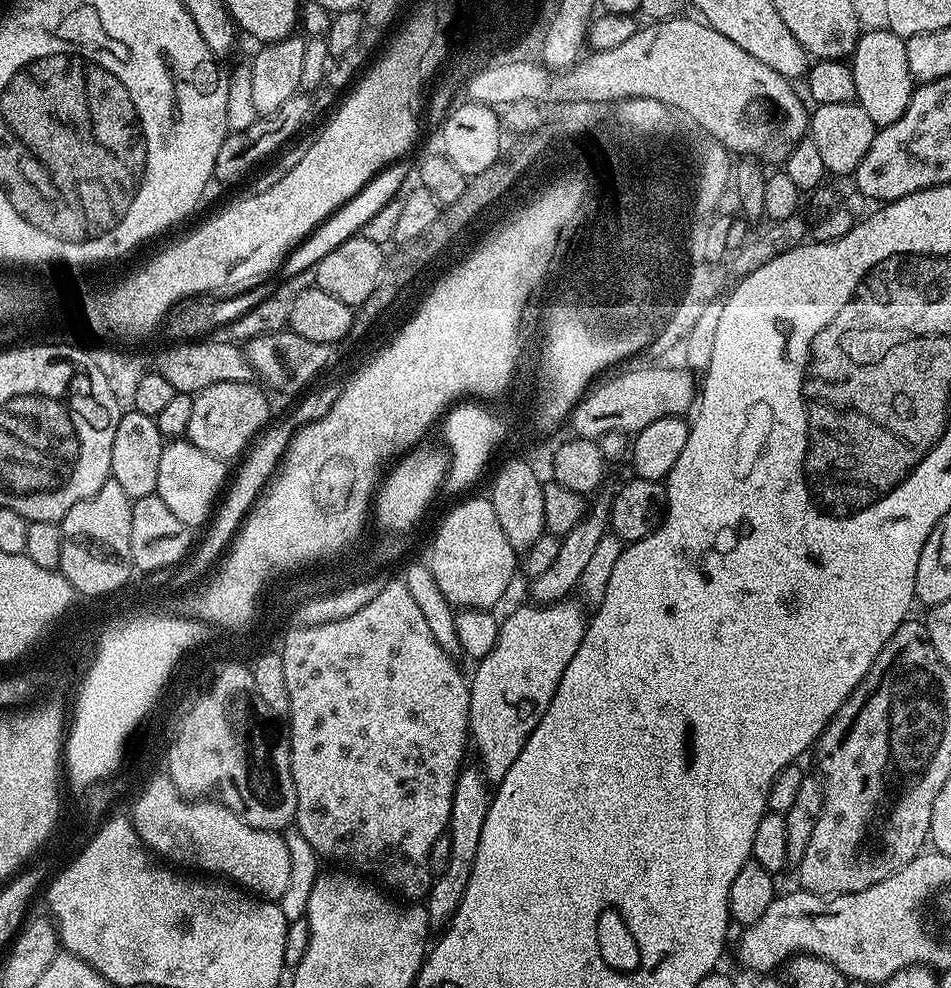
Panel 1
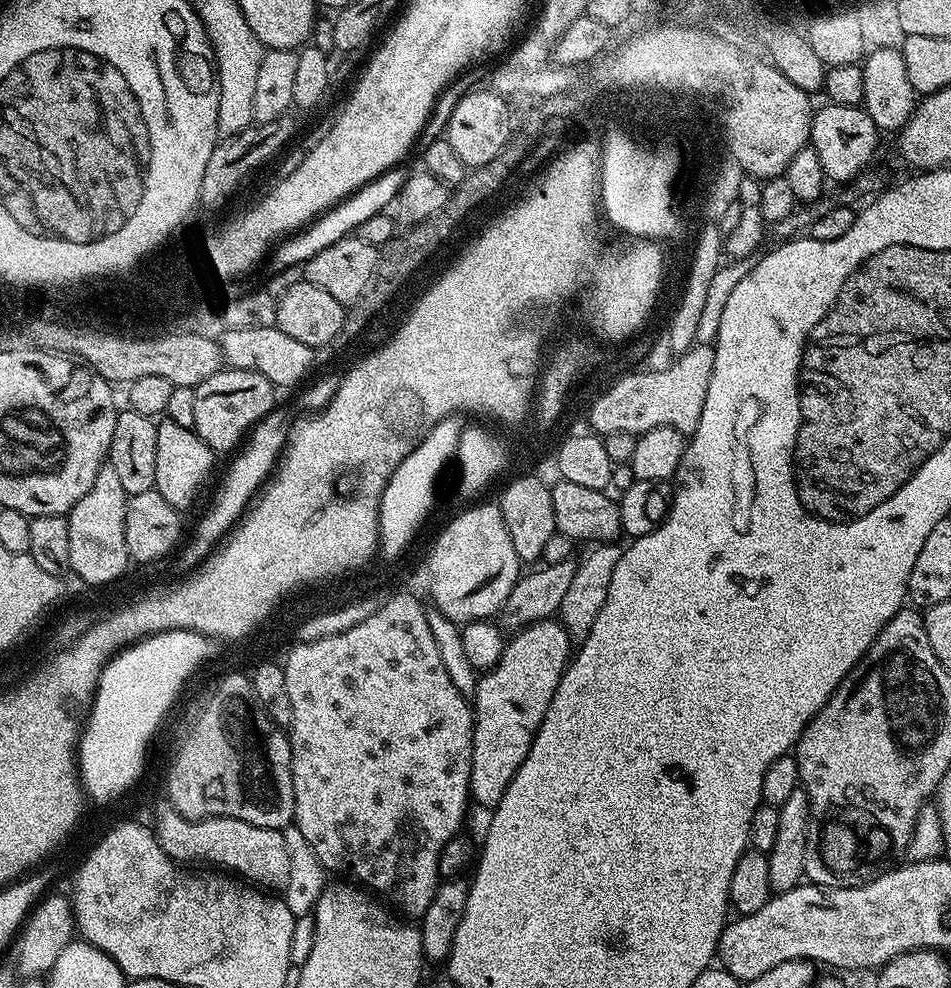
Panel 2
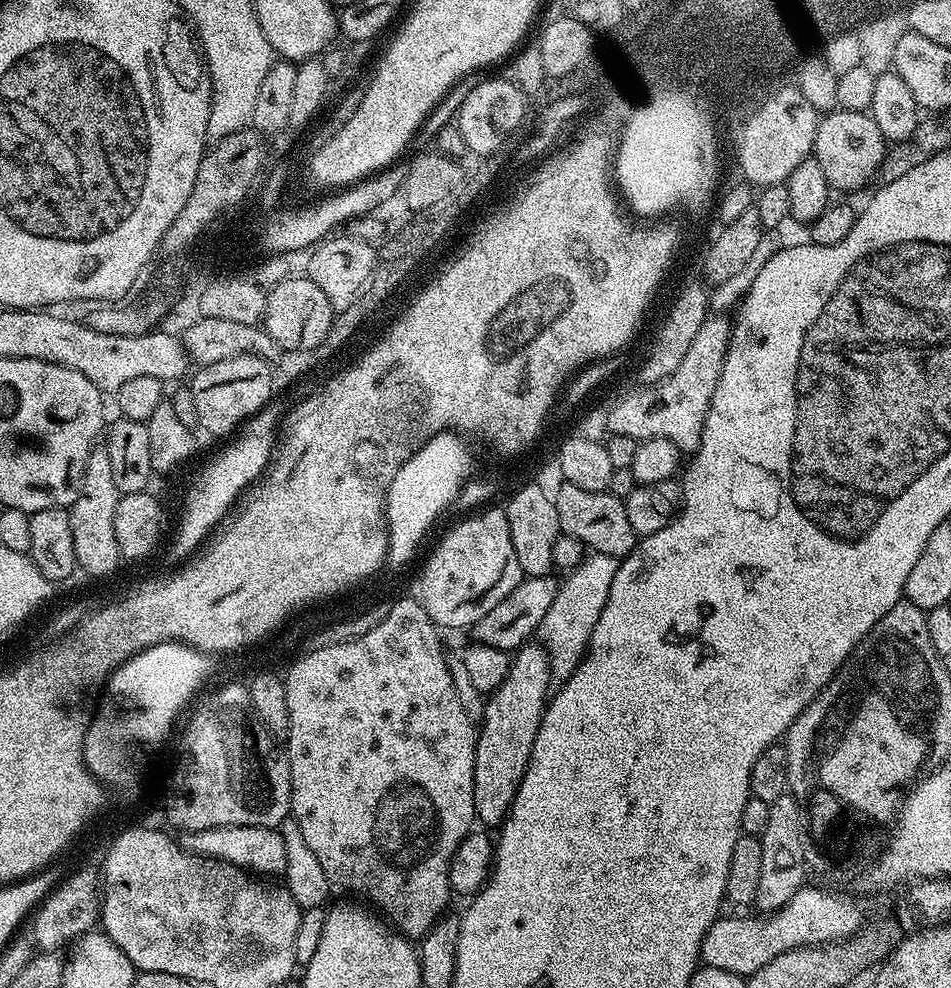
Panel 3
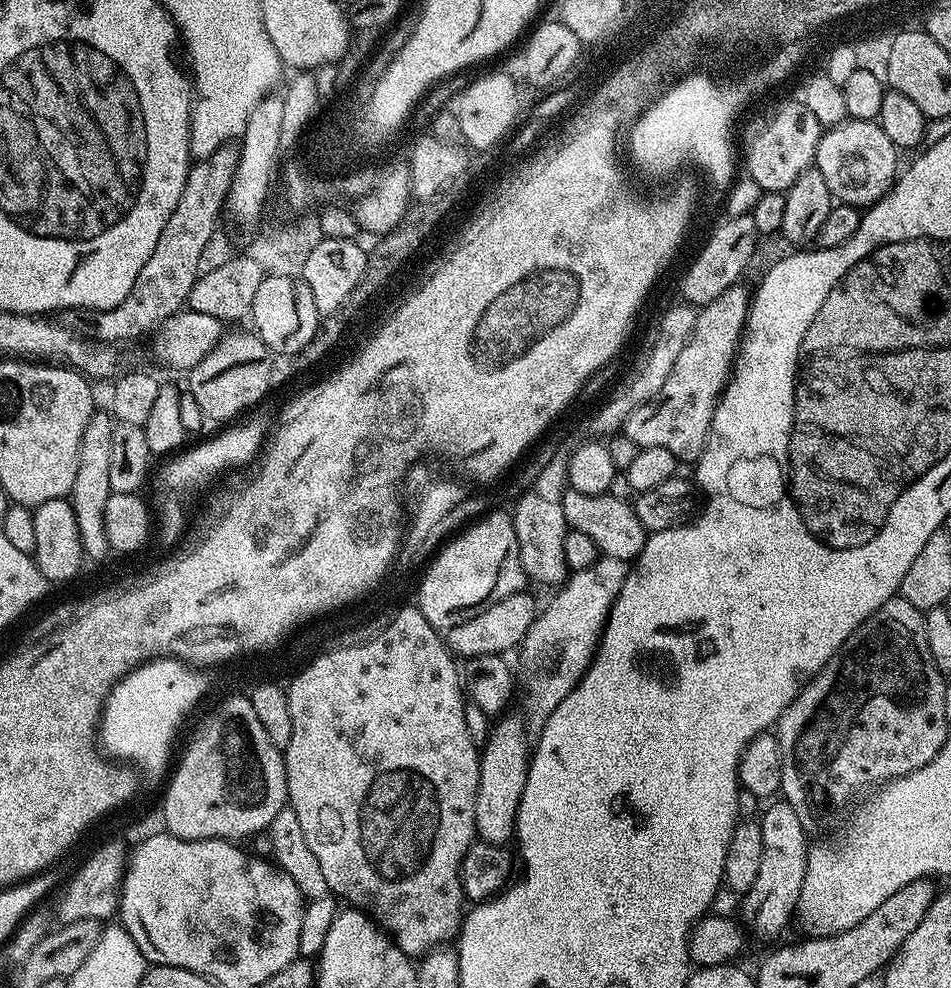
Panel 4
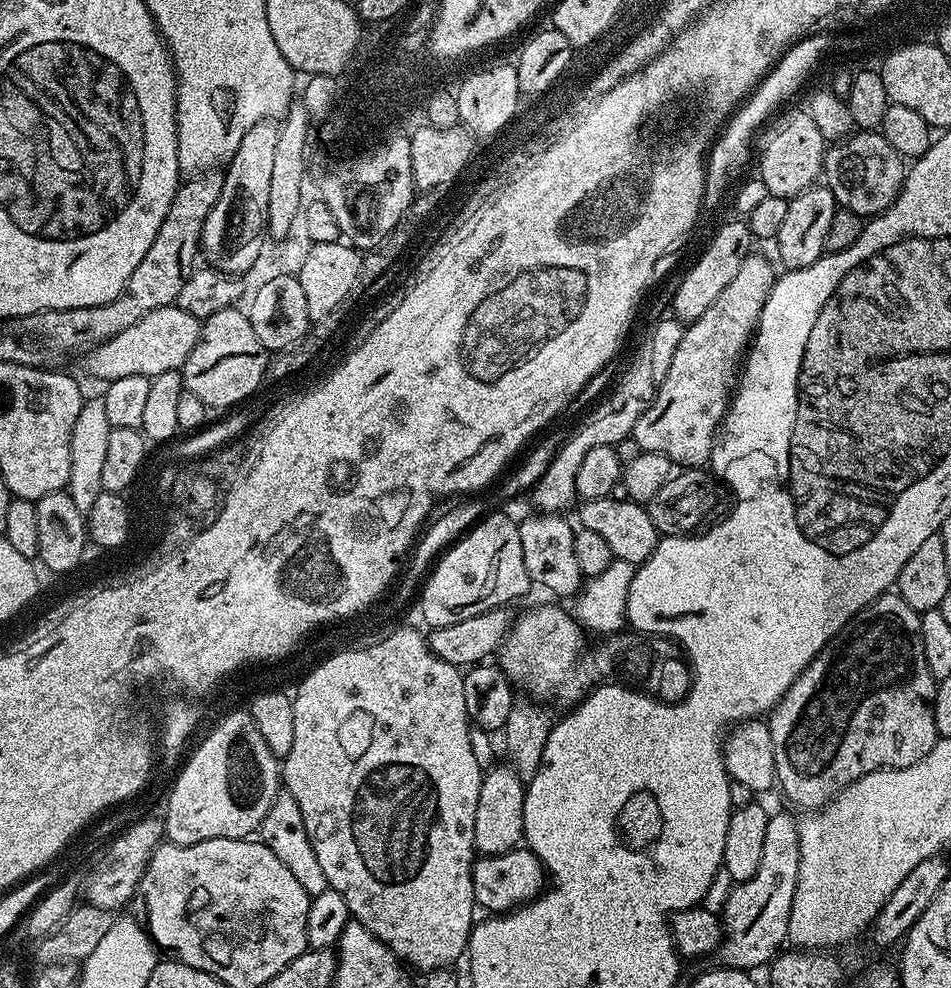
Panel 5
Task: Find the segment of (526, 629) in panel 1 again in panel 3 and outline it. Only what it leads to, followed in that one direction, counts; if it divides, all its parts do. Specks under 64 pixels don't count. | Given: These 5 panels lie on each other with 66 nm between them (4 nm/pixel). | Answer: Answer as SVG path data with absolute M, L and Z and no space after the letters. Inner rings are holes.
M536 642L517 648L508 665L506 678L487 697L484 718L478 725L474 754L474 810L481 825L499 826L508 815L530 762L534 738L540 729L549 696L548 649Z

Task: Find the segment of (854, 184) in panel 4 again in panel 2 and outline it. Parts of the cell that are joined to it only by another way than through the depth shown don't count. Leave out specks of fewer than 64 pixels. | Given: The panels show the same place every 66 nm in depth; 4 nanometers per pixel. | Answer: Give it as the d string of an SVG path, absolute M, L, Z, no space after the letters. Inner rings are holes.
M831 102L825 105L813 111L810 146L818 154L818 162L822 162L822 170L829 181L854 180L871 165L868 163L876 152L877 126L863 107L838 106Z

